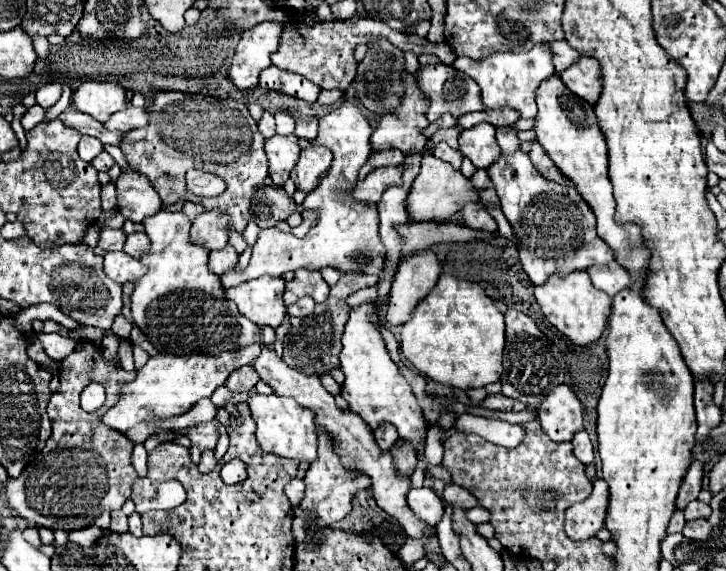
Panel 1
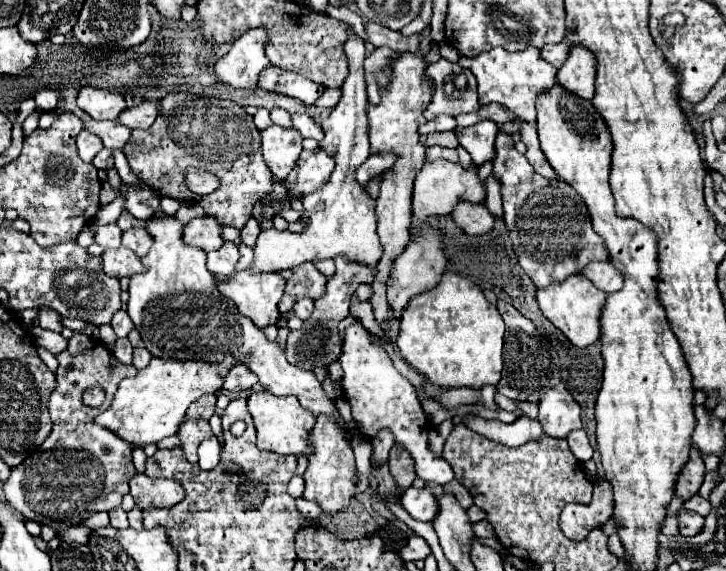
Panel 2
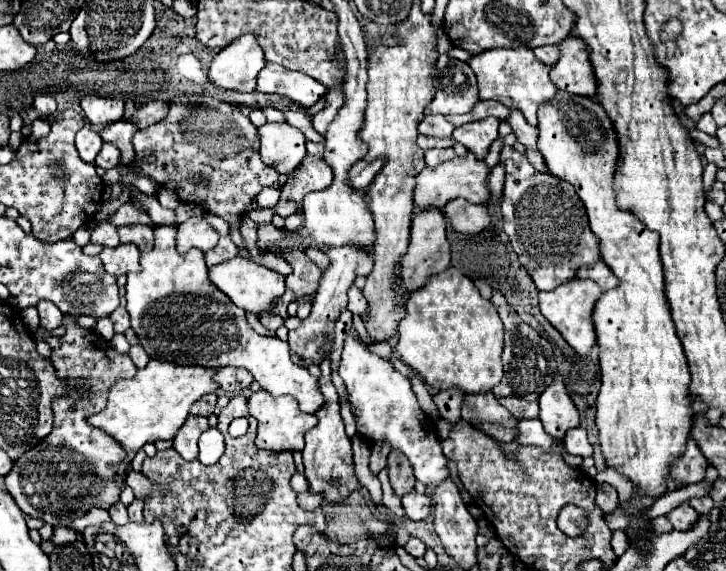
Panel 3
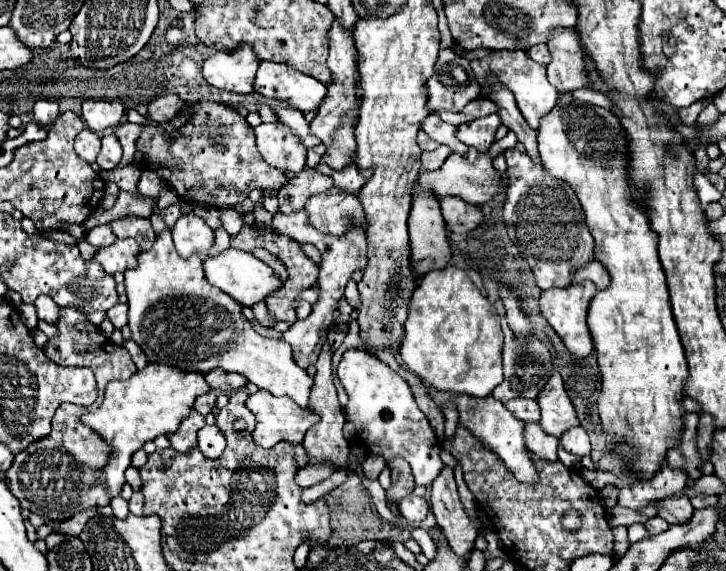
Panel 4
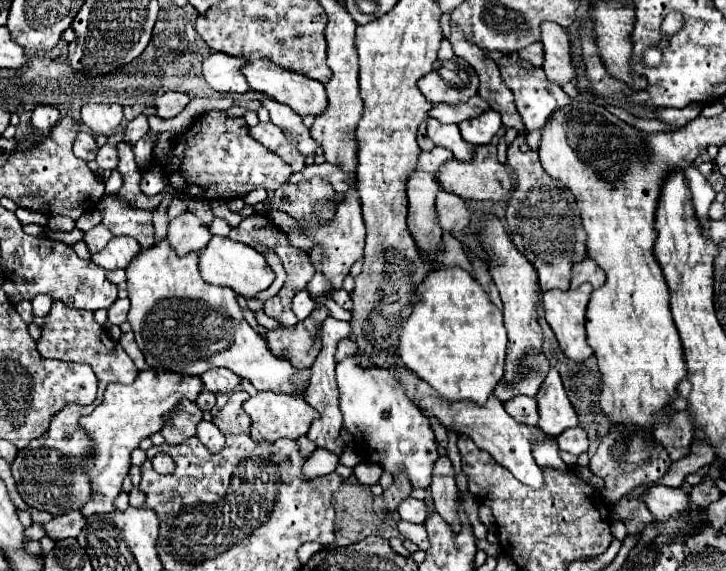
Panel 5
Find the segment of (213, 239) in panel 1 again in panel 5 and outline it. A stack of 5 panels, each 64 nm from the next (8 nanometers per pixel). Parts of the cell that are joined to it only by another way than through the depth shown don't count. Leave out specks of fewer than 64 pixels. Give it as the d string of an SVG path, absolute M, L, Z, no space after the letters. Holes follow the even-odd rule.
M184 212L182 216L174 218L168 226L168 242L176 250L178 256L204 250L210 238L212 234L208 226L204 226L202 220L190 212Z

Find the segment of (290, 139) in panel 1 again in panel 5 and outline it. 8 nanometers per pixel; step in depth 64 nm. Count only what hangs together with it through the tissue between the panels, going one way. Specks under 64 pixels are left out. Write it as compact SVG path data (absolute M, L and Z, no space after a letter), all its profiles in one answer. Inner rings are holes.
M260 122L258 126L250 128L250 136L260 142L266 150L280 156L292 168L292 172L300 172L304 168L304 156L288 142L284 132L276 124Z

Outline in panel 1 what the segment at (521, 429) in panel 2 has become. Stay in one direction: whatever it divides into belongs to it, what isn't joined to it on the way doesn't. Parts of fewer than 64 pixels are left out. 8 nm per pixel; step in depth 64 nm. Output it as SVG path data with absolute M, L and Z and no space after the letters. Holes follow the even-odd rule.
M460 414L454 428L464 434L470 434L470 432L478 434L486 438L488 442L506 446L506 448L516 448L520 440L524 438L524 428L520 424L510 424L504 420L484 418L484 416L474 416L474 414Z

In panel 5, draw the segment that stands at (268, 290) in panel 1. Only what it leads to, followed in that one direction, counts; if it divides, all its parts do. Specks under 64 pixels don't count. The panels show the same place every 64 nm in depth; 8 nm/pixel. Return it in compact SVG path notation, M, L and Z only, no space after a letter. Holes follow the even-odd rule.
M212 236L208 248L200 252L200 274L208 284L232 288L236 294L244 296L246 300L266 290L276 278L260 252L256 252L254 248L248 248L246 244L236 244L230 238L220 238L220 236Z

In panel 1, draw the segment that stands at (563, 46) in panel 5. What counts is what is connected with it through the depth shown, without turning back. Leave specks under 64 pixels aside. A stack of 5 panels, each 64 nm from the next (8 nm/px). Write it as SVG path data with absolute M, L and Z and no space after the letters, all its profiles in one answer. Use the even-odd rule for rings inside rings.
M580 58L572 68L562 72L562 82L588 104L596 104L602 92L600 64L594 58Z

